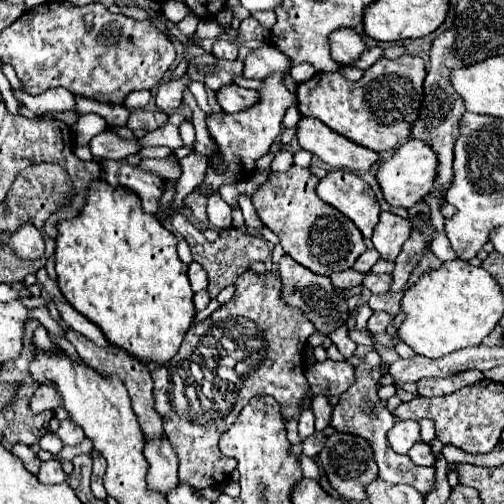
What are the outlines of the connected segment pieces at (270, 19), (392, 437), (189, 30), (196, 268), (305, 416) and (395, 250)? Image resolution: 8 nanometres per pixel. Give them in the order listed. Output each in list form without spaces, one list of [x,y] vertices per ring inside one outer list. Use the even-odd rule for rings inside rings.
[[[257,11],[257,13],[251,13],[267,31],[271,31],[273,29],[273,25],[275,25],[275,13],[273,11]]]
[[[397,421],[395,427],[387,433],[391,449],[395,453],[409,453],[409,449],[419,441],[419,423],[417,421]]]
[[[191,13],[177,23],[177,26],[183,34],[185,34],[187,37],[190,37],[196,32],[199,21],[200,19]]]
[[[195,261],[189,265],[189,281],[191,281],[191,289],[193,291],[207,289],[207,285],[209,285],[209,279],[207,279],[205,269],[201,269],[201,265],[197,265]]]
[[[307,409],[299,417],[299,437],[305,441],[313,433],[315,433],[315,417],[313,417],[313,411]]]
[[[385,211],[381,213],[381,221],[377,223],[371,241],[383,259],[395,261],[409,235],[411,235],[411,221]]]

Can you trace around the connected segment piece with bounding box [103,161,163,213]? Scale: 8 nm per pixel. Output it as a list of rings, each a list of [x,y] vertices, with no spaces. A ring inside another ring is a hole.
[[[105,161],[103,169],[111,185],[123,185],[135,191],[141,197],[147,213],[155,213],[159,209],[159,197],[163,193],[163,179],[159,175],[145,173],[125,161]]]

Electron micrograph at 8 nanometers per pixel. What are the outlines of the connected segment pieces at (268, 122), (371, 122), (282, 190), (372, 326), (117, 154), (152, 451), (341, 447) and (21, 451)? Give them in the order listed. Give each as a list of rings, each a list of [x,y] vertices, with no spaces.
[[[277,75],[267,77],[265,85],[259,89],[259,93],[261,93],[261,101],[251,109],[245,109],[241,113],[223,113],[221,111],[221,113],[207,115],[207,129],[209,129],[211,137],[215,139],[215,143],[217,143],[217,151],[219,151],[221,161],[225,163],[225,171],[219,173],[213,165],[209,165],[203,183],[183,199],[183,205],[187,209],[191,209],[191,213],[197,221],[207,221],[209,219],[207,217],[207,199],[211,197],[211,193],[217,193],[219,187],[225,185],[225,183],[241,181],[243,169],[245,171],[255,171],[257,169],[257,159],[263,157],[269,151],[269,147],[281,135],[281,121],[283,121],[285,111],[291,105],[297,103],[295,95],[283,85],[283,81]]]
[[[403,55],[399,59],[381,57],[359,81],[349,81],[339,71],[315,73],[297,87],[299,111],[301,115],[323,121],[339,135],[363,147],[389,151],[395,149],[399,141],[409,139],[409,129],[413,127],[413,121],[419,119],[425,73],[425,61],[413,55]]]
[[[293,165],[283,173],[271,173],[267,183],[263,183],[251,199],[263,225],[281,239],[281,247],[287,255],[313,273],[333,275],[349,269],[367,247],[359,229],[341,211],[317,197],[317,181],[309,167]]]
[[[373,311],[371,319],[369,319],[369,331],[371,333],[383,333],[387,329],[387,325],[391,323],[391,315],[387,311]]]
[[[103,131],[89,141],[93,157],[101,159],[125,159],[127,155],[137,153],[141,147],[135,141],[125,141],[113,131]]]
[[[169,439],[147,441],[143,453],[149,463],[149,471],[147,471],[149,489],[163,493],[163,495],[169,495],[169,489],[175,489],[179,483],[177,457],[173,453]]]
[[[335,433],[331,437],[327,437],[327,443],[323,447],[323,451],[319,453],[319,461],[325,467],[325,473],[329,477],[331,487],[345,499],[353,499],[353,501],[363,501],[365,497],[365,485],[369,485],[369,481],[375,481],[379,477],[377,471],[377,463],[373,457],[373,449],[369,449],[369,443],[363,437],[351,435],[351,433]]]
[[[17,443],[13,449],[11,449],[21,461],[23,461],[23,465],[27,467],[27,471],[31,471],[33,475],[37,475],[39,473],[39,467],[41,467],[41,459],[27,447],[27,445],[23,445],[23,443]]]

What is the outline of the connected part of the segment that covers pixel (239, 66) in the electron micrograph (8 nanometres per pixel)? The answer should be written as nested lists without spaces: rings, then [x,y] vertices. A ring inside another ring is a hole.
[[[207,53],[201,57],[193,57],[187,71],[193,81],[203,81],[209,89],[217,93],[217,89],[233,85],[235,77],[243,77],[243,61],[225,61]]]

